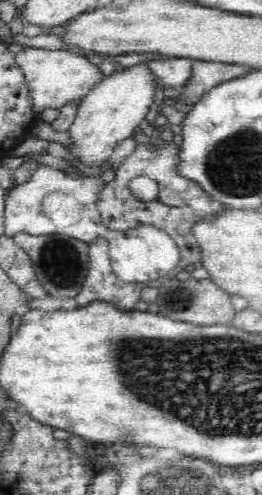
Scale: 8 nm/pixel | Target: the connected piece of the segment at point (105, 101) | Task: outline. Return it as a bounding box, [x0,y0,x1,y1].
[67,63,159,166]

